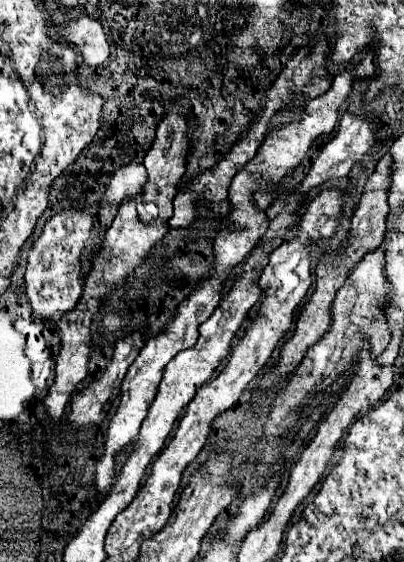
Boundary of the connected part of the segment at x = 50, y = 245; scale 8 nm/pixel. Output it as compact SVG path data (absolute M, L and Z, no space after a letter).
M69 207L53 215L35 245L29 251L29 263L25 271L27 297L35 315L51 317L57 313L71 311L83 291L81 283L81 255L85 251L85 241L91 237L91 223L87 223L87 211L79 207Z

